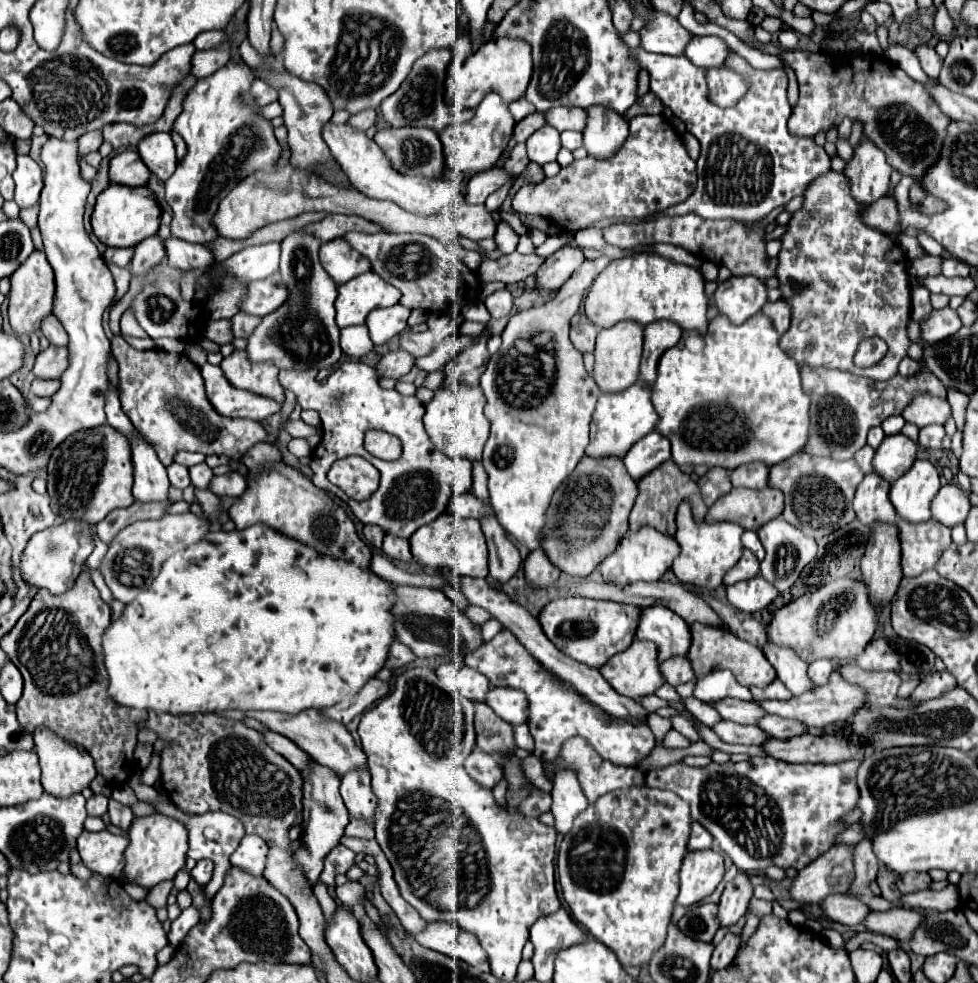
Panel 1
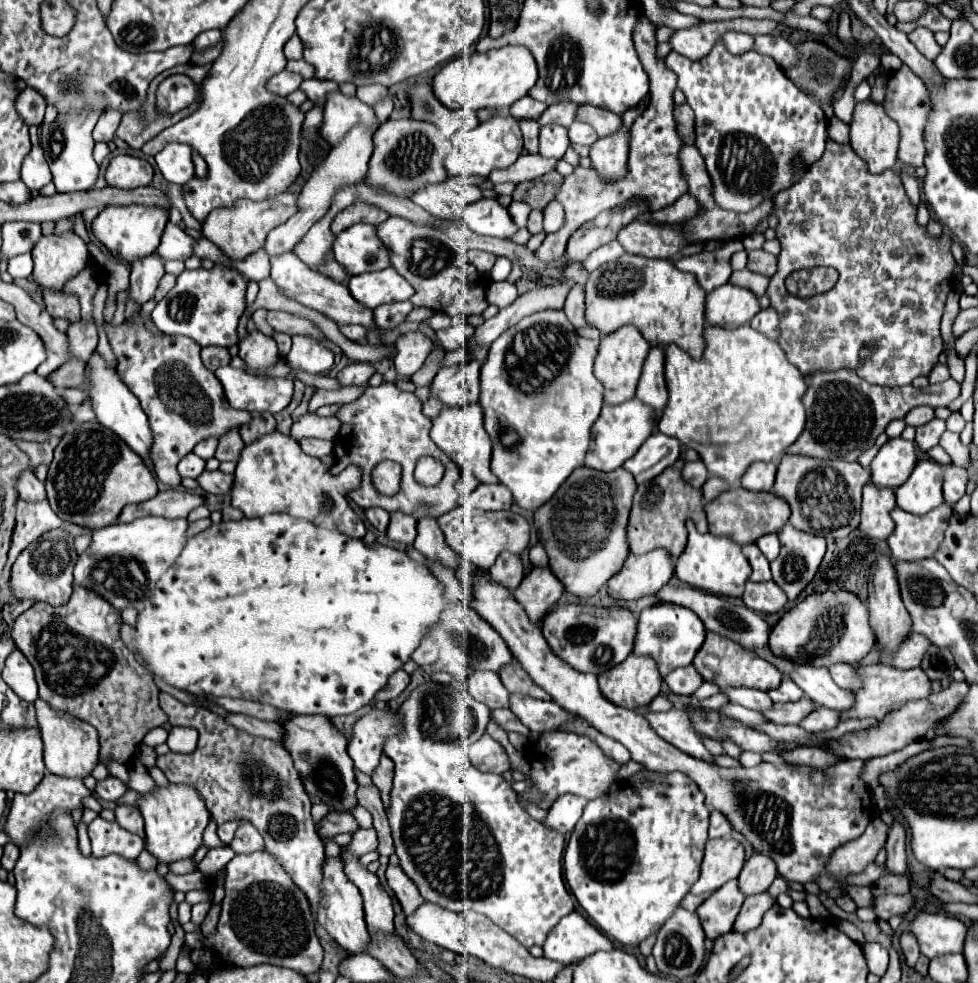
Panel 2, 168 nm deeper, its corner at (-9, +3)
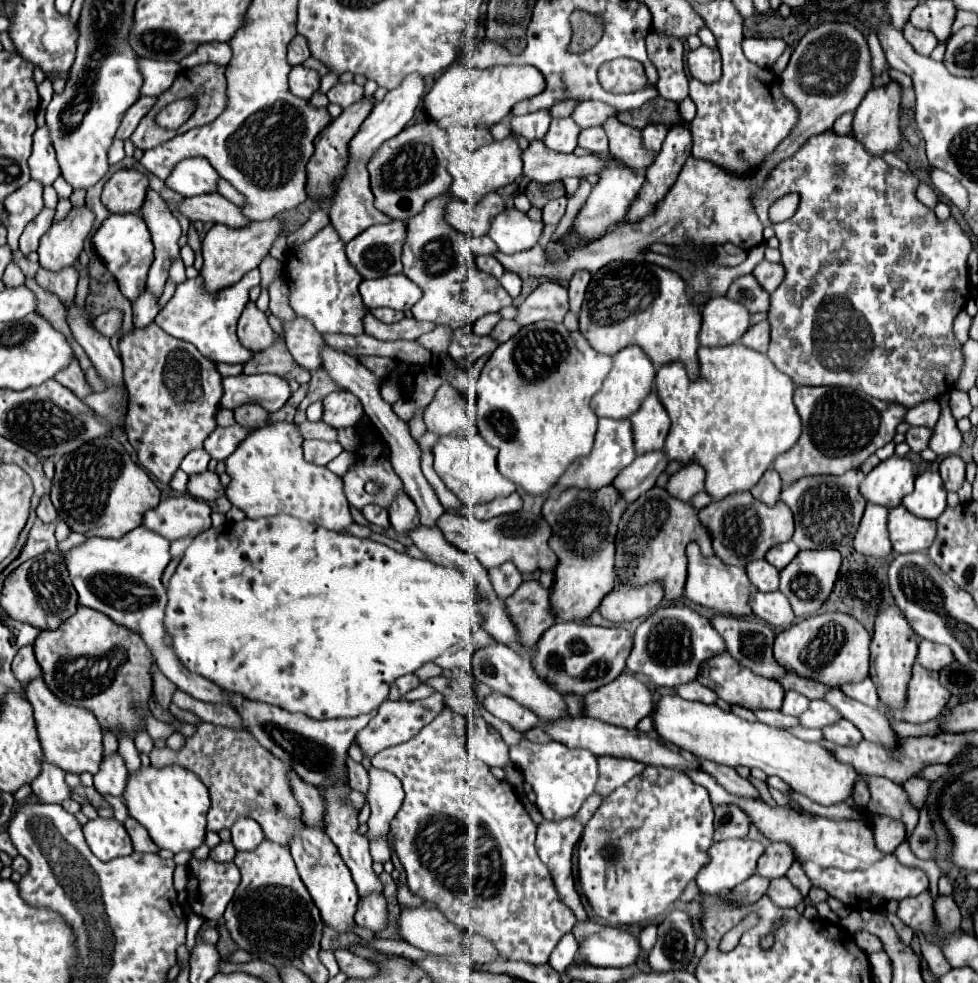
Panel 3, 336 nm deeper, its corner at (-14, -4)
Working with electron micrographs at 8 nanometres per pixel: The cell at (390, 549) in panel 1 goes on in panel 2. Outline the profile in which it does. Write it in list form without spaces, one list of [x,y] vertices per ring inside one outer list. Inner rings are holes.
[[[391,514],[391,524],[387,528],[387,538],[405,546],[413,546],[417,538],[417,520],[413,516]]]

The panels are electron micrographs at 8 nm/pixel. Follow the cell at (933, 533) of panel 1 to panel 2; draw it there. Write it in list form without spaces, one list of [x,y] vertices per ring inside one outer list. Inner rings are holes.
[[[941,504],[925,516],[915,516],[901,508],[895,508],[891,512],[895,530],[887,538],[891,556],[903,562],[933,558],[943,542],[951,516],[953,510],[947,504]]]

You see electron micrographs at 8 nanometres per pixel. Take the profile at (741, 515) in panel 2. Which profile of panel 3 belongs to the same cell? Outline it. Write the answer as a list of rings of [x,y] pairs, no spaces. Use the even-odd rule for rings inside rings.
[[[750,491],[732,493],[720,501],[712,501],[698,511],[698,519],[712,537],[714,555],[726,565],[738,567],[746,567],[746,563],[750,561],[764,559],[768,549],[792,539],[794,533],[792,511],[782,501],[778,501],[774,507],[768,507],[762,501],[754,499]]]

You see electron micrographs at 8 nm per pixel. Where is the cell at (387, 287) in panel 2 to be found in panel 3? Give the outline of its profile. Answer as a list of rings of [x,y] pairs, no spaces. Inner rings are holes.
[[[390,275],[380,279],[364,279],[360,295],[368,309],[390,307],[394,311],[408,311],[422,297],[422,289],[406,275]]]

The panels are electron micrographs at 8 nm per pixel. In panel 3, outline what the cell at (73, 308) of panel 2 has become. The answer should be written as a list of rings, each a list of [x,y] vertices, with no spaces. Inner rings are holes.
[[[64,267],[60,271],[48,271],[38,269],[36,281],[46,289],[56,293],[62,301],[70,301],[76,297],[76,283],[78,283],[78,271],[74,267]]]

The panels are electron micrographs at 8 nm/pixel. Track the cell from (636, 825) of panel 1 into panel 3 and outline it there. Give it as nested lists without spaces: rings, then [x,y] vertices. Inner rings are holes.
[[[646,767],[640,775],[630,779],[608,795],[594,817],[584,827],[578,847],[578,871],[582,893],[594,907],[600,919],[608,925],[646,925],[656,921],[680,897],[690,879],[708,863],[708,849],[712,845],[712,803],[708,791],[696,785],[686,773],[668,767]]]

